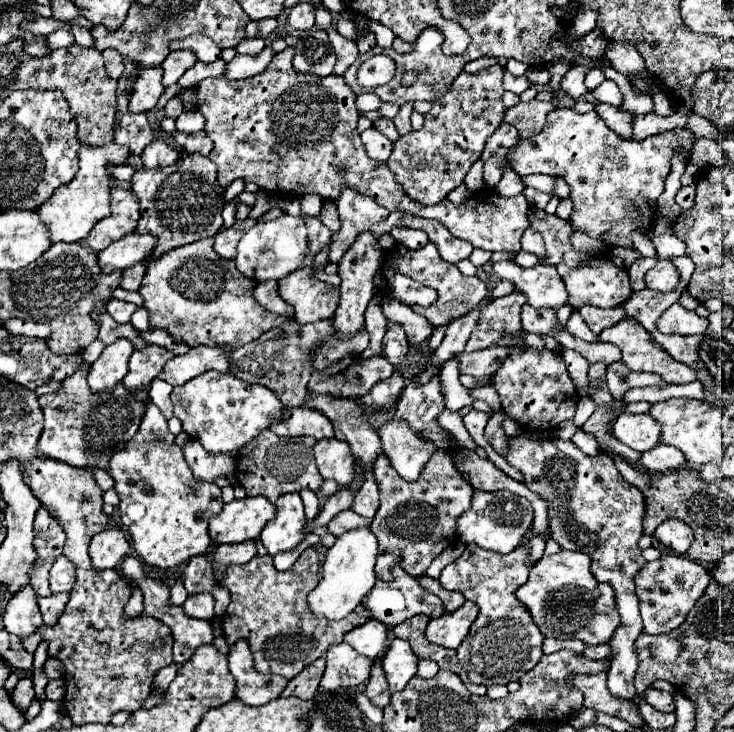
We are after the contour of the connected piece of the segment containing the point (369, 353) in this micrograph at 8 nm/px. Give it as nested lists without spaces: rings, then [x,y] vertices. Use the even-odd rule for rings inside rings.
[[[372,302],[368,304],[364,318],[366,318],[366,330],[370,332],[370,346],[366,348],[366,352],[360,358],[370,360],[372,356],[382,354],[382,338],[386,332],[386,318],[384,318],[380,306],[376,306]]]

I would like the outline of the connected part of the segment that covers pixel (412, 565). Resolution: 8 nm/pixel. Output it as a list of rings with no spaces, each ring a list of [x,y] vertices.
[[[438,452],[438,456],[430,460],[426,472],[422,472],[414,484],[406,484],[406,480],[402,480],[398,472],[390,468],[386,456],[380,454],[380,458],[374,462],[374,478],[380,488],[380,508],[370,526],[378,538],[376,572],[382,580],[392,580],[390,566],[400,566],[410,576],[420,576],[426,572],[434,556],[458,542],[454,520],[458,514],[470,508],[470,496],[474,488],[462,480],[446,452]]]

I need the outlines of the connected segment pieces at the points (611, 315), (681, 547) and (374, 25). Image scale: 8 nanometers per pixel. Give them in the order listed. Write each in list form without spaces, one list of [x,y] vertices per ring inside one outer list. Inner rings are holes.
[[[582,306],[578,308],[578,314],[584,318],[584,322],[590,326],[590,330],[594,334],[600,334],[602,328],[608,328],[612,324],[616,324],[618,320],[626,318],[626,314],[622,312],[620,306],[616,308],[594,308],[594,306]]]
[[[670,518],[670,520],[664,520],[654,536],[668,548],[672,548],[676,554],[686,554],[686,550],[690,548],[692,540],[694,540],[694,532],[690,530],[688,524],[682,524],[682,520],[676,520],[676,518]]]
[[[368,20],[368,28],[370,32],[376,36],[376,44],[382,48],[390,48],[392,40],[394,40],[394,32],[390,28],[386,28],[384,24],[376,22],[376,20]]]

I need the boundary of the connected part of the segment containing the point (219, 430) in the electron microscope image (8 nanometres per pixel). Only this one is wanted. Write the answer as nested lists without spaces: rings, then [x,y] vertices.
[[[204,372],[182,386],[174,386],[172,404],[174,416],[182,422],[184,432],[190,434],[190,438],[200,440],[208,452],[238,452],[262,430],[280,422],[286,410],[270,388],[246,384],[244,380],[222,372]]]

